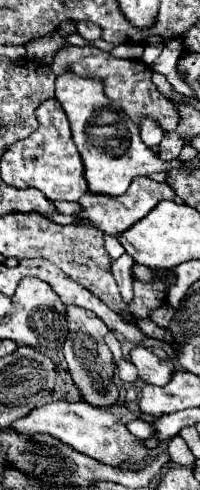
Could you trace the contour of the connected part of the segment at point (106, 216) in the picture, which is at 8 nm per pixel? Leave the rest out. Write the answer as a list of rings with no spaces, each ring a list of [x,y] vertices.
[[[136,177],[132,181],[132,185],[128,187],[128,191],[124,195],[118,197],[108,197],[108,195],[96,195],[96,193],[84,193],[78,199],[78,205],[82,207],[82,211],[76,215],[80,221],[88,221],[92,227],[100,229],[106,235],[120,235],[126,229],[130,229],[136,221],[140,221],[142,217],[146,217],[158,201],[162,199],[174,199],[172,189],[166,183],[156,183],[148,177]]]

